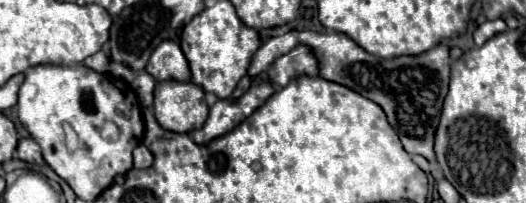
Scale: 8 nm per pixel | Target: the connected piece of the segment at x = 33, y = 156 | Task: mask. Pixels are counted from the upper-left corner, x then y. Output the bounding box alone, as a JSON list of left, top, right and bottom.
[16,137,44,165]

